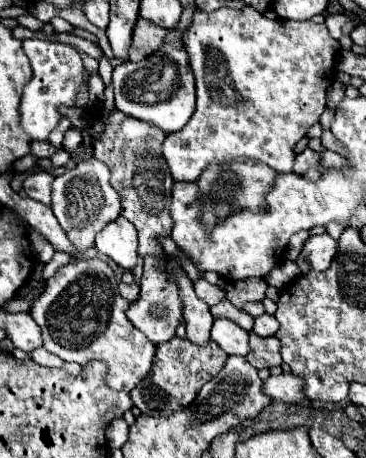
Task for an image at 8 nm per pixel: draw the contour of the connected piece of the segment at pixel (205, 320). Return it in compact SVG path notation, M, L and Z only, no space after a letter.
M174 270L174 276L178 278L178 286L180 286L180 294L184 300L184 322L186 322L186 338L192 344L204 346L210 342L210 328L212 328L212 314L206 306L206 302L202 302L194 288L192 282L186 280L186 274L182 270Z

